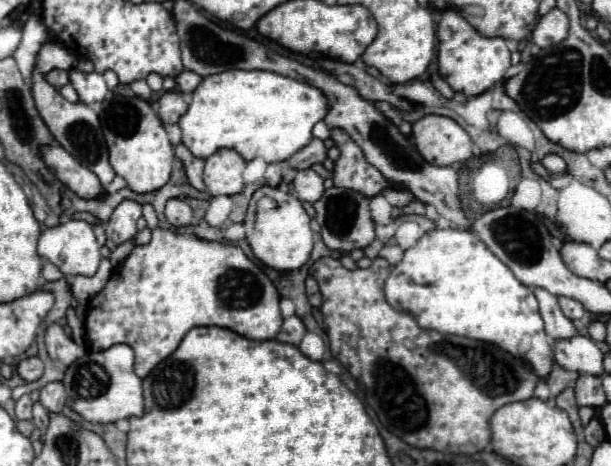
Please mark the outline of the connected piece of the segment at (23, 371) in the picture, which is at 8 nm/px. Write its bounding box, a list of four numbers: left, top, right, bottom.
[18,356,44,382]

